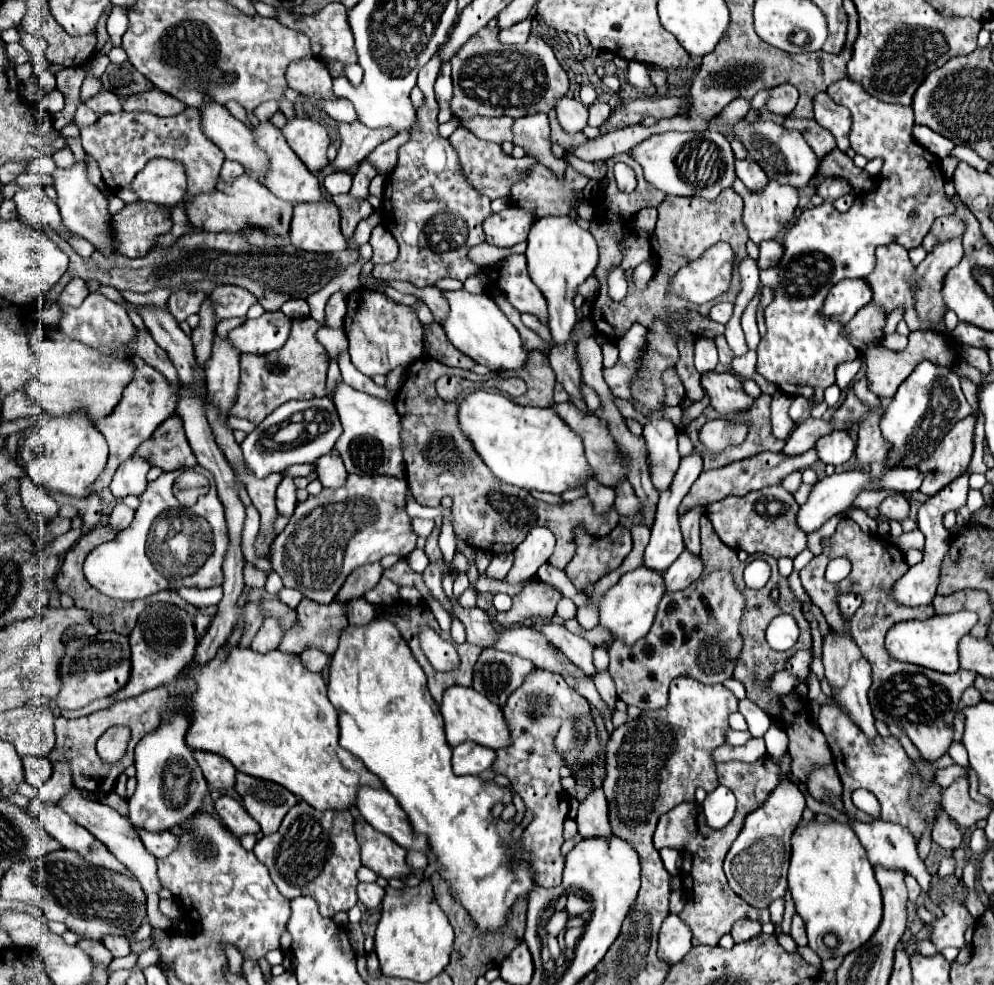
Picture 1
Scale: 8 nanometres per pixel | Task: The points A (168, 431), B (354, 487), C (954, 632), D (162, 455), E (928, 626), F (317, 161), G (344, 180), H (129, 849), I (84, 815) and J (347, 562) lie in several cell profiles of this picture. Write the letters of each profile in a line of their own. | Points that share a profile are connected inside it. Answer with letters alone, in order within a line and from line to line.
A D
B J
C E
F
G
H I

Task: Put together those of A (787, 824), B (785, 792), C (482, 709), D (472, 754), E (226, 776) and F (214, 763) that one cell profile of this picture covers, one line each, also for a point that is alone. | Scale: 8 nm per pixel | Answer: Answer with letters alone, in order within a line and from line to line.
A B
C
D
E F

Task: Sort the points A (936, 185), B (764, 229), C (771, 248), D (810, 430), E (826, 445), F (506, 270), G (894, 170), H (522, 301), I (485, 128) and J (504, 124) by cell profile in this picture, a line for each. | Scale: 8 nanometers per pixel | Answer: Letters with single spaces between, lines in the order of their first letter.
A G
B
C
D
E
F H
I J

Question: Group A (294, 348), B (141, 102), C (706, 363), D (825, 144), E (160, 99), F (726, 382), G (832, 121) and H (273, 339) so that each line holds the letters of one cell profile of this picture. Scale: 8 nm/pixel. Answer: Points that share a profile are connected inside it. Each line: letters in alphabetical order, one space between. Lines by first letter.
A
B E
C
D
F
G
H

